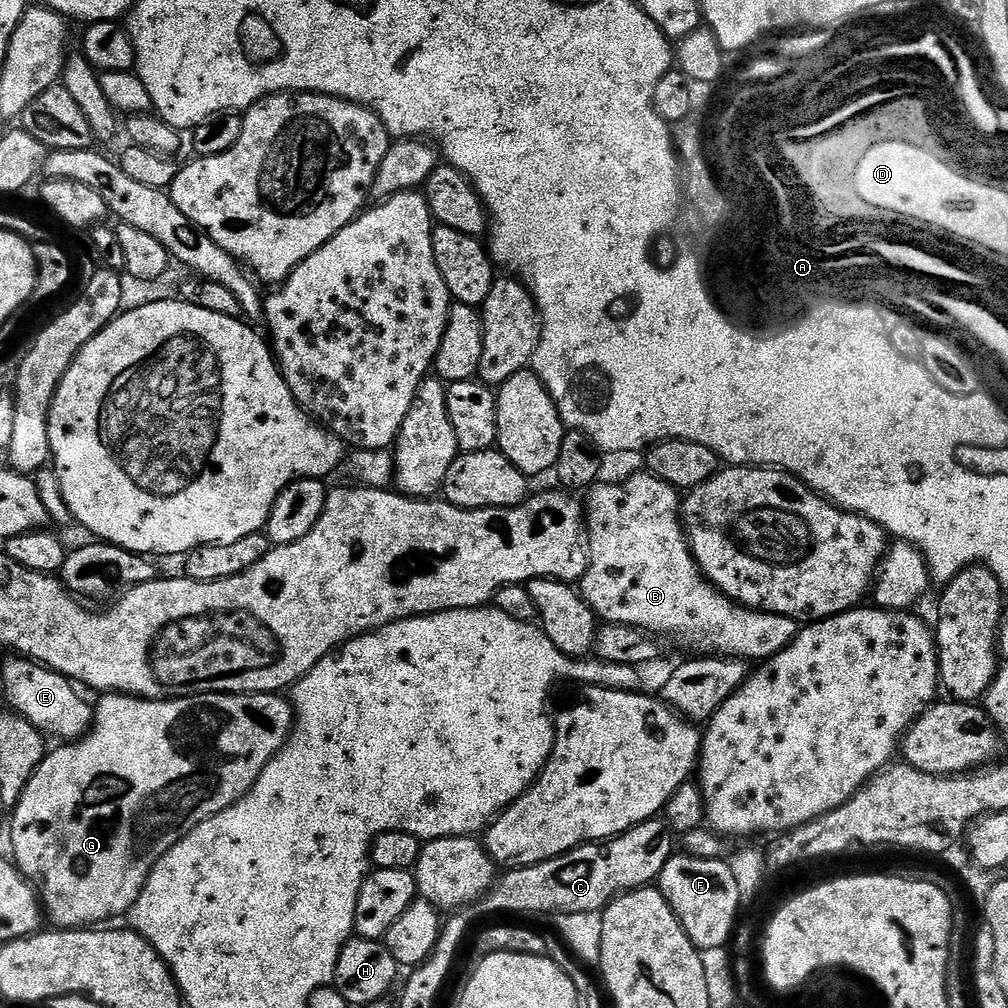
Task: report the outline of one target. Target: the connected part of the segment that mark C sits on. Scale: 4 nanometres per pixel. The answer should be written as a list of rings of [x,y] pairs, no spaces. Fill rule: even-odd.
[[[653,818],[611,840],[581,844],[541,864],[505,871],[480,897],[478,908],[484,912],[529,912],[545,918],[556,913],[599,913],[625,892],[651,885],[673,854],[672,829],[663,819]]]

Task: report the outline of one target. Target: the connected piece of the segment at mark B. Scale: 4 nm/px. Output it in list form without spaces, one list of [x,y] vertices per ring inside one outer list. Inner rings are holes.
[[[641,470],[637,476],[632,476],[629,480],[624,480],[621,484],[604,484],[600,482],[587,493],[588,504],[586,500],[586,547],[588,550],[588,569],[584,572],[584,577],[578,582],[578,591],[595,614],[605,624],[621,624],[631,628],[640,628],[643,632],[657,634],[661,632],[664,636],[677,636],[688,648],[693,648],[693,653],[703,654],[705,656],[723,656],[725,658],[749,658],[753,656],[756,662],[763,662],[786,650],[790,642],[796,636],[798,631],[797,621],[779,616],[773,612],[758,612],[754,608],[745,608],[737,606],[728,597],[712,587],[704,579],[701,570],[696,565],[696,560],[692,557],[692,552],[688,549],[688,539],[684,534],[684,525],[682,523],[682,496],[677,489],[671,488],[666,482],[662,482],[658,477],[653,476],[647,470]]]

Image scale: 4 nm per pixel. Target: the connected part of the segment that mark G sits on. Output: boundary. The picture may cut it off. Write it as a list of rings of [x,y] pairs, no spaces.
[[[211,692],[210,694],[202,694],[201,696],[180,696],[177,700],[141,700],[139,696],[121,696],[119,694],[104,694],[99,697],[100,705],[97,703],[94,708],[94,715],[92,718],[92,727],[86,736],[80,737],[79,740],[73,740],[65,743],[63,746],[56,746],[56,749],[49,751],[36,768],[34,773],[29,779],[28,784],[24,788],[22,798],[18,802],[18,806],[11,809],[10,816],[12,816],[12,853],[11,859],[14,861],[16,868],[19,870],[20,875],[28,881],[29,884],[38,889],[40,903],[42,905],[43,915],[46,917],[49,925],[55,926],[60,930],[84,930],[89,926],[100,926],[103,920],[112,920],[115,916],[123,917],[134,906],[134,902],[138,898],[138,894],[142,890],[142,886],[146,882],[146,878],[150,874],[152,867],[159,862],[160,856],[166,854],[175,846],[184,835],[190,830],[194,830],[194,826],[198,826],[202,822],[206,822],[206,818],[217,816],[222,810],[226,810],[230,806],[234,806],[241,800],[247,792],[252,789],[254,782],[258,782],[258,778],[262,774],[262,770],[271,762],[276,756],[276,751],[282,747],[288,740],[288,736],[292,733],[292,726],[294,723],[294,713],[292,705],[283,695],[273,694],[270,692],[253,692],[251,694],[233,694],[230,692]]]

